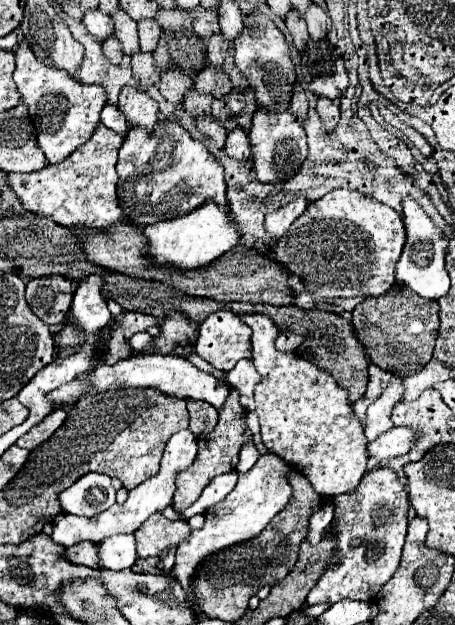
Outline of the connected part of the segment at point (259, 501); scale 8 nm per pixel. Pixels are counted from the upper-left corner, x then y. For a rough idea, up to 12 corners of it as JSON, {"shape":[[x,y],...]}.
{"shape":[[260,456],[204,526],[178,544],[172,576],[188,592],[200,562],[258,536],[288,504],[292,468]]}

